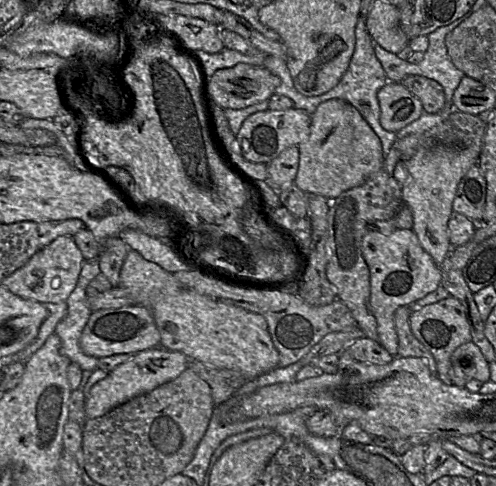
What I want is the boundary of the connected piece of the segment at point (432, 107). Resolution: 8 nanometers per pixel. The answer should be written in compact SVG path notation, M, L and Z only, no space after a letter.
M408 75L401 82L422 103L425 113L437 113L445 107L445 93L437 81L421 75Z

